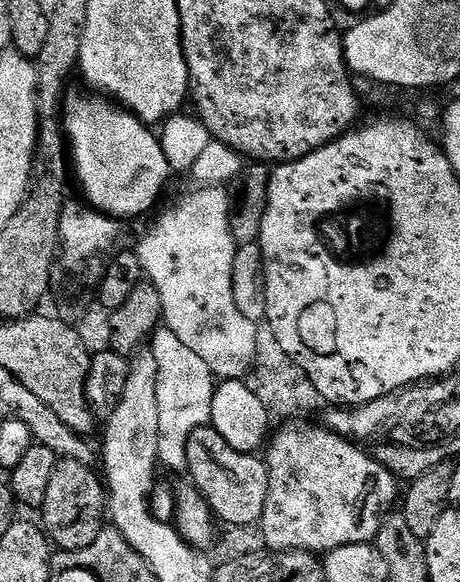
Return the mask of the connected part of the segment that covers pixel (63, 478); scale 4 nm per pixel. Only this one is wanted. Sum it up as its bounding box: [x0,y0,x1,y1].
[40,458,108,551]

